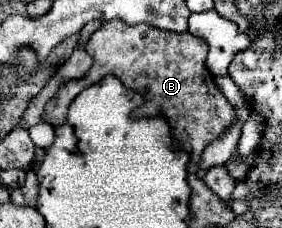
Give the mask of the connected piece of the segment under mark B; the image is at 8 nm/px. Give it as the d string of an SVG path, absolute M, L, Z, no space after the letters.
M119 19L111 21L111 23L105 23L101 25L93 35L91 39L87 41L87 53L93 57L93 67L89 69L89 73L79 79L79 81L69 81L61 87L61 91L49 99L49 103L45 105L45 113L43 113L43 121L51 123L51 125L59 125L65 121L67 117L67 109L71 105L71 101L89 85L101 81L105 75L115 75L121 79L121 83L125 87L131 87L131 89L137 89L139 93L143 93L145 97L145 105L139 107L139 111L135 111L137 117L153 117L157 115L159 111L165 113L165 117L169 119L171 123L171 129L173 129L173 137L175 141L191 153L191 157L201 157L205 147L217 139L221 135L221 131L235 119L235 111L233 107L227 103L227 99L223 97L223 93L219 91L217 83L215 83L215 77L209 75L209 71L205 69L205 55L207 55L207 49L205 49L205 41L199 39L197 35L191 35L189 31L185 33L173 33L173 31L161 31L157 27L151 27L151 25L127 25L127 23L119 23Z

